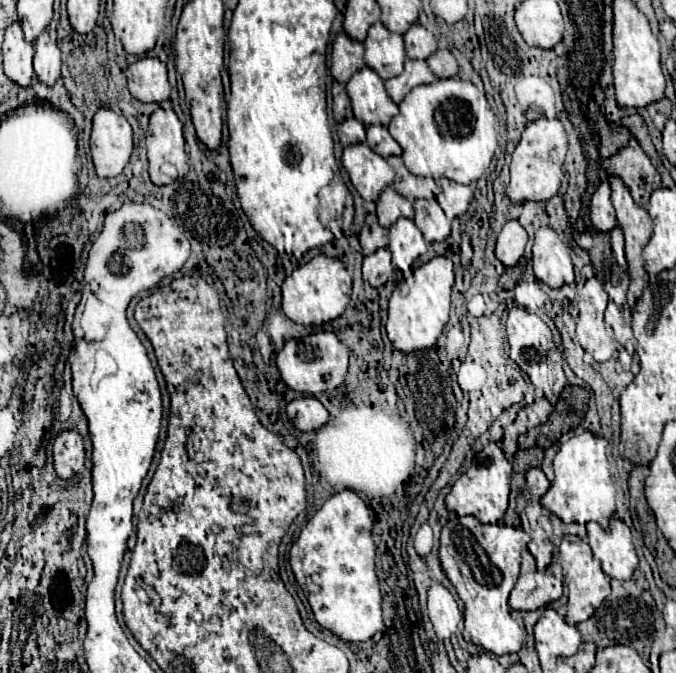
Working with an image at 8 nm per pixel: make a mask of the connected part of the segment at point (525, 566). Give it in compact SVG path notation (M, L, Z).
M522 552L522 570L520 578L509 596L509 606L514 610L538 610L562 596L562 582L550 574L536 570L534 556Z

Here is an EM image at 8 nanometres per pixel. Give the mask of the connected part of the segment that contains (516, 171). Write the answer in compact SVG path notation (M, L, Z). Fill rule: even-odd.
M538 118L534 122L530 122L524 132L522 138L512 154L512 164L510 164L510 184L506 188L506 196L512 202L526 202L526 200L550 200L560 184L562 184L562 176L564 176L564 156L568 150L568 138L564 132L564 126L558 118Z

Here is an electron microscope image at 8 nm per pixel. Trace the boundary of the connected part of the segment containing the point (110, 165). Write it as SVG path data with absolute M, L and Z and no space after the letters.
M110 108L94 114L90 156L100 178L118 176L132 156L132 126Z

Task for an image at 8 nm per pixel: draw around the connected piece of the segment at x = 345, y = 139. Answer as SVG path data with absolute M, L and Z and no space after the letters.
M346 118L344 122L338 124L338 136L342 146L350 146L350 144L360 144L366 142L366 130L364 124L356 118Z

